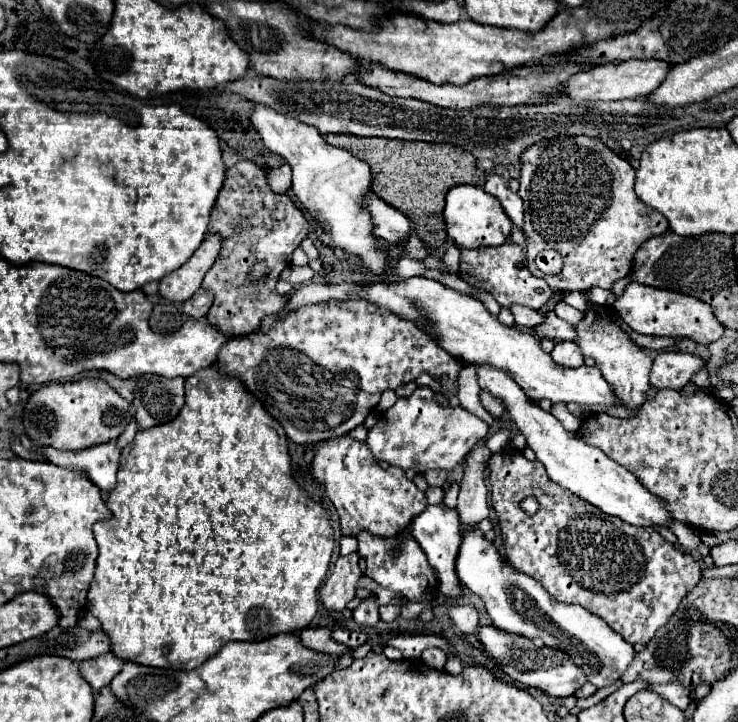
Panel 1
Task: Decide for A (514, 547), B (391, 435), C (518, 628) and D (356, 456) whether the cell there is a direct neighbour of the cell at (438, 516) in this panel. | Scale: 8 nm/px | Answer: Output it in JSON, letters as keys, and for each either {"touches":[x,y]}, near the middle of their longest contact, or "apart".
{"A":"apart","B":"apart","C":{"touches":[455,561]},"D":{"touches":[417,515]}}

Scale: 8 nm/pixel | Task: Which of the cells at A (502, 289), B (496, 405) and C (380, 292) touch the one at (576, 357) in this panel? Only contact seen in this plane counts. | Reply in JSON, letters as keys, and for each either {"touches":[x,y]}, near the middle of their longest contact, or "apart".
{"A":"apart","B":"apart","C":{"touches":[564,366]}}

